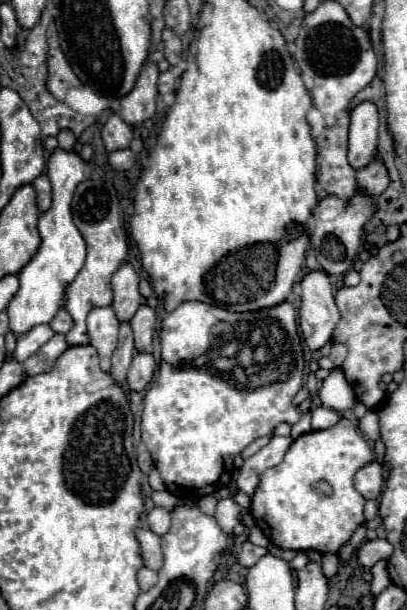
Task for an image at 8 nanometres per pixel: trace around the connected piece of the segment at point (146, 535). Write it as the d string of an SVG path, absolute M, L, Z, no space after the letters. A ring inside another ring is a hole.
M138 529L136 537L140 541L140 549L142 549L142 559L144 559L144 567L158 571L162 567L162 547L160 547L160 537L148 529Z

